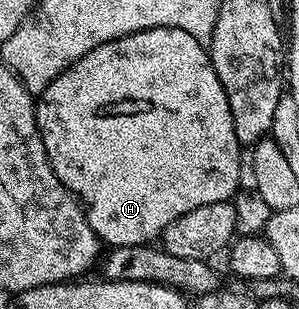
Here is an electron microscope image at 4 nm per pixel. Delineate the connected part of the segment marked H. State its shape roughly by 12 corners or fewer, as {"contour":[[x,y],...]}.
{"contour":[[194,35],[102,43],[35,102],[105,246],[235,198]]}

